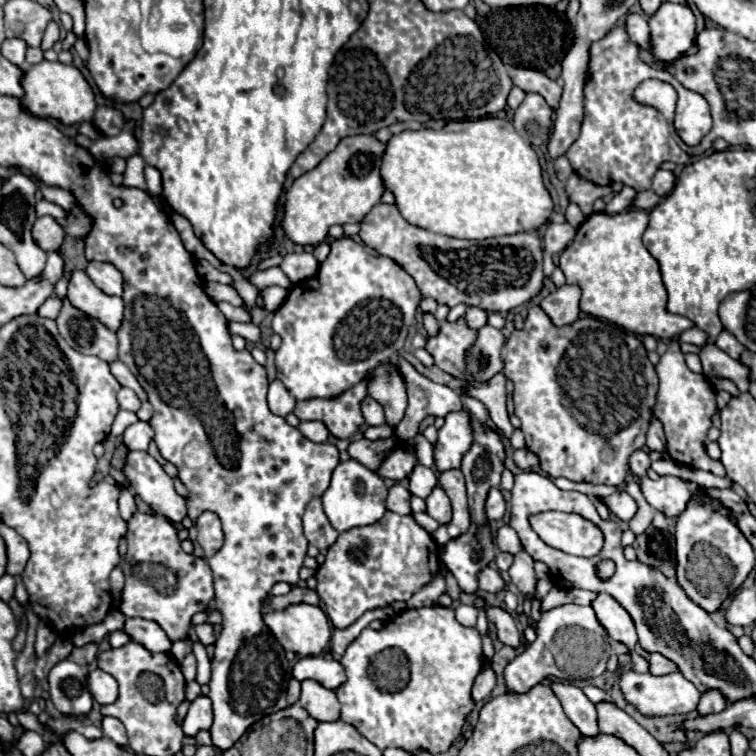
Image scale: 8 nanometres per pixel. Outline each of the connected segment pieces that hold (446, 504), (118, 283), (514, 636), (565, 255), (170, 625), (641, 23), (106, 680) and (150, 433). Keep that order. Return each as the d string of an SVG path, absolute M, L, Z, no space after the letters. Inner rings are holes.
M436 486L430 496L426 498L426 512L438 522L438 524L448 524L450 518L452 518L452 506L450 506L450 500L446 496L446 492Z
M90 262L86 268L90 280L108 296L122 296L122 274L108 262Z
M490 608L488 620L490 620L490 624L496 626L496 634L498 634L498 640L502 644L512 646L512 648L520 648L522 634L518 632L518 628L516 628L516 624L508 612L504 612L502 608Z
M626 210L620 214L594 212L580 224L576 238L560 254L558 266L566 276L566 284L580 286L580 310L584 314L614 322L632 334L672 340L692 328L694 322L666 310L660 266L642 244L646 226L648 214L644 210Z
M136 512L128 522L128 552L122 566L126 584L122 590L120 612L124 616L140 616L156 622L170 642L186 640L190 630L190 618L196 612L208 608L214 598L212 570L204 558L186 554L180 548L180 538L176 526L156 514Z
M630 14L626 24L624 24L624 28L626 28L626 32L628 32L632 42L636 42L644 50L650 50L650 44L648 44L648 36L650 36L648 22L646 22L646 18L642 14Z
M96 668L96 670L92 670L88 674L88 688L90 688L92 698L98 704L112 704L118 698L116 680L110 674L106 674L104 670L100 670L100 668Z
M136 422L128 426L124 432L124 444L128 446L128 450L148 450L152 438L154 438L154 430L148 422Z

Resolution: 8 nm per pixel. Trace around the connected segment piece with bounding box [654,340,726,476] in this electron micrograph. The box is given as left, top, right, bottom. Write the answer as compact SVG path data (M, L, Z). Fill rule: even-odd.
M672 340L664 356L660 356L656 374L660 378L660 388L658 388L658 402L654 408L654 416L660 418L664 426L666 440L668 440L666 452L670 454L670 458L694 470L708 470L716 476L726 476L720 460L712 460L706 454L706 436L708 436L708 430L712 428L712 418L718 410L714 386L702 374L694 374L686 366L684 354L680 352L680 346L676 340Z

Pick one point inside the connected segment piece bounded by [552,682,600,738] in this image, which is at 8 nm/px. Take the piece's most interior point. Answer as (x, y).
(582, 712)

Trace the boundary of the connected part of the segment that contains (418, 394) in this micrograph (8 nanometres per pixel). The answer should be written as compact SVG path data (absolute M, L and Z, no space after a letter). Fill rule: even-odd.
M402 356L396 358L396 364L400 364L400 376L404 376L404 386L408 388L408 408L398 424L398 438L410 440L418 434L420 422L426 416L444 418L446 412L462 410L462 400L458 392L444 384L436 384L422 376L410 362L406 362Z

